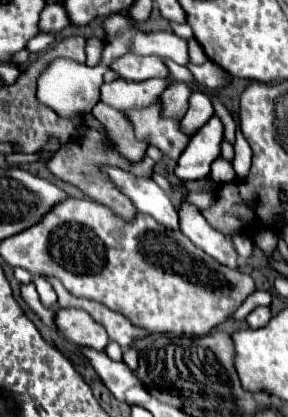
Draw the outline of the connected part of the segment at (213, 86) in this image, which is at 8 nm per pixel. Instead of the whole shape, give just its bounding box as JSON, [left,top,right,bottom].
[187,62,227,92]

